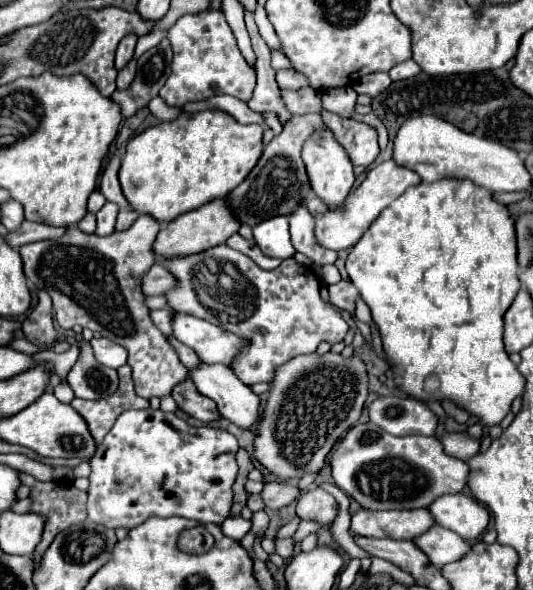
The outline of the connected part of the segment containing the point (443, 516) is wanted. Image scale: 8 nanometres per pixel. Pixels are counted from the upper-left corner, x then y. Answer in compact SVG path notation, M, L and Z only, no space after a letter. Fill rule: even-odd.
M465 493L437 497L427 511L437 525L455 531L465 541L479 539L489 523L487 509Z

